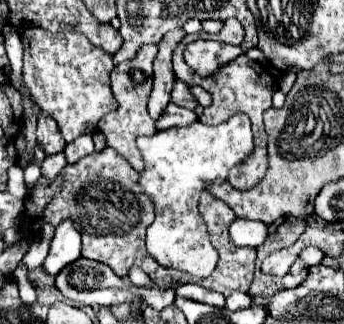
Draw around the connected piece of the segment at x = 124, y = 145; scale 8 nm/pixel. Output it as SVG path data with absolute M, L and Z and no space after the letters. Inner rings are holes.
M144 45L136 53L134 59L124 61L124 63L114 67L114 71L112 71L112 93L118 101L118 109L114 113L108 113L106 117L102 117L102 121L98 123L98 129L106 135L108 147L116 149L136 171L142 171L142 167L144 167L140 151L136 147L136 137L152 135L156 131L154 119L148 115L148 109L146 109L148 95L152 91L152 61L154 61L156 53L158 53L156 45Z

